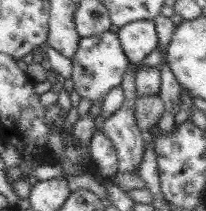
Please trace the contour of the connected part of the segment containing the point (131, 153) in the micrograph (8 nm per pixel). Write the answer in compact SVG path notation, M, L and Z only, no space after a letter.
M125 99L123 105L103 122L103 133L115 146L118 171L138 175L145 153L146 137L135 121L135 101Z

